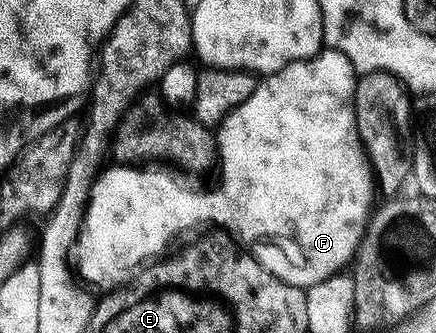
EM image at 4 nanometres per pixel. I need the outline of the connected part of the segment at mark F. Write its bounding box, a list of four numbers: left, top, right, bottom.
[71,48,375,290]

